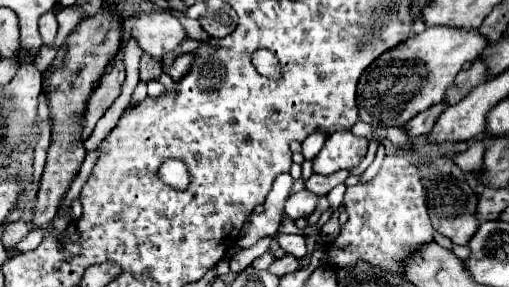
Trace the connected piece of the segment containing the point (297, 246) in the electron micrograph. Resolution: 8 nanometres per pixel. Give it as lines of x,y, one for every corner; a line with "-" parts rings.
276,233
274,236
277,238
280,247
287,253
293,254
298,259
303,258
307,254
308,250
305,236
283,233

